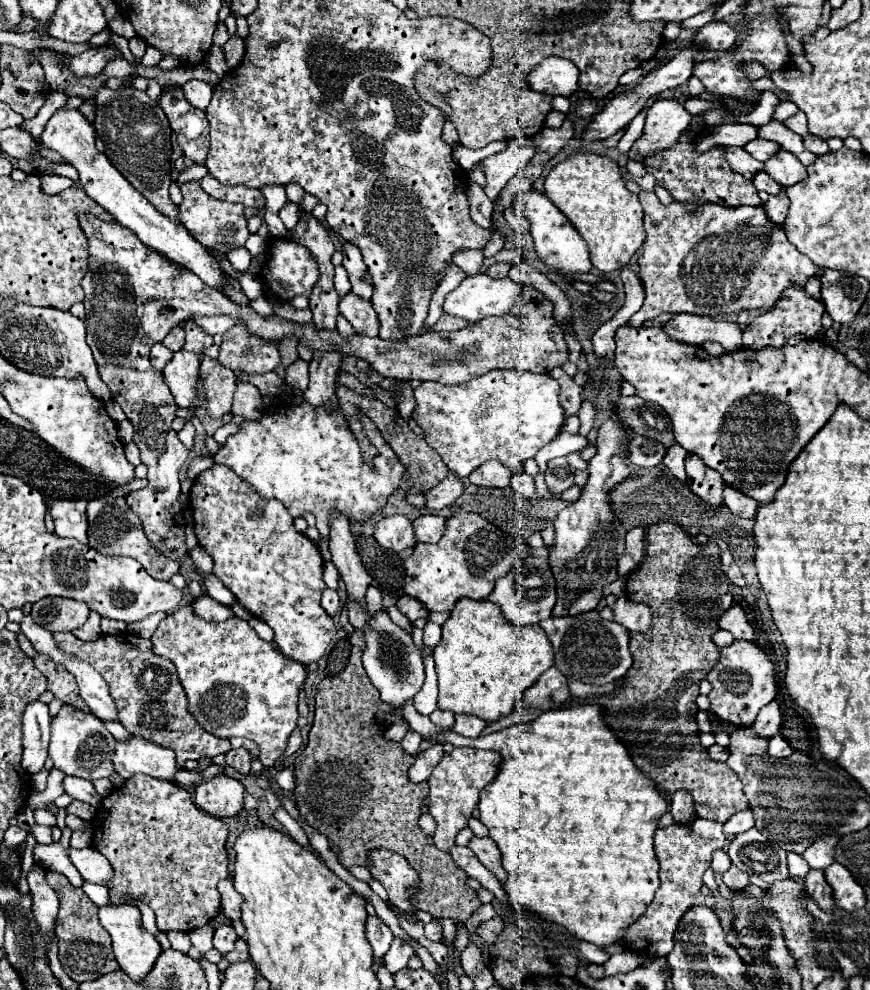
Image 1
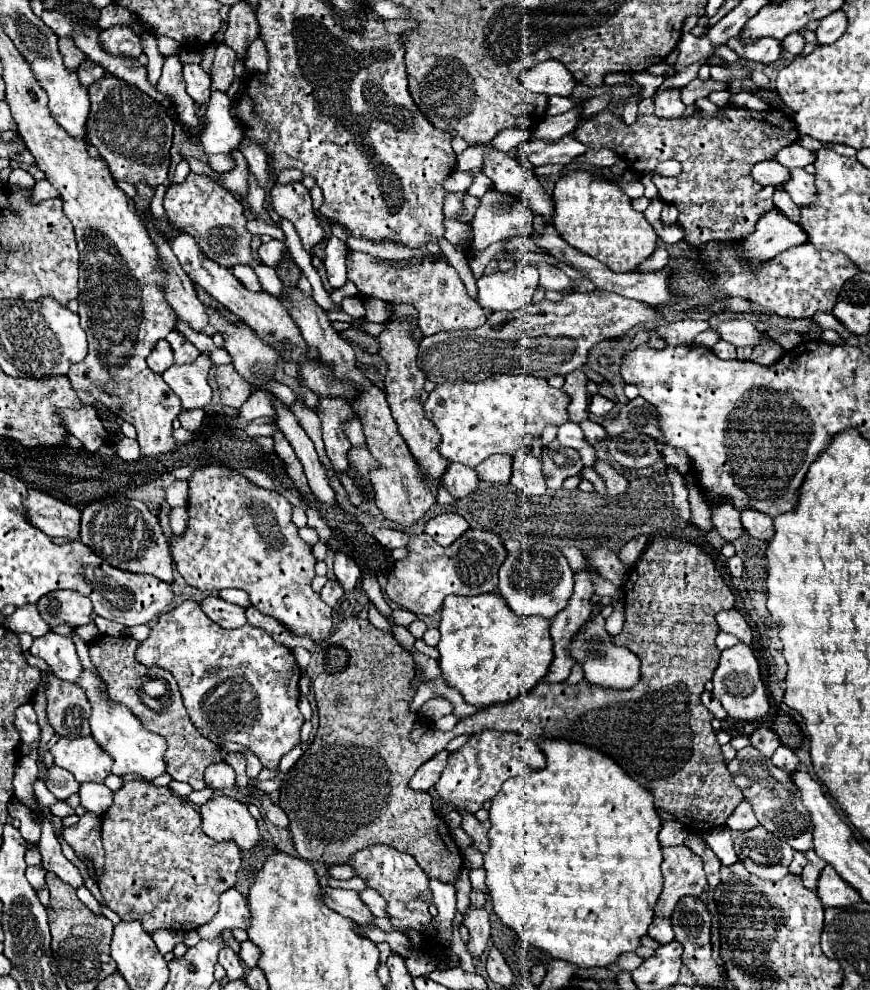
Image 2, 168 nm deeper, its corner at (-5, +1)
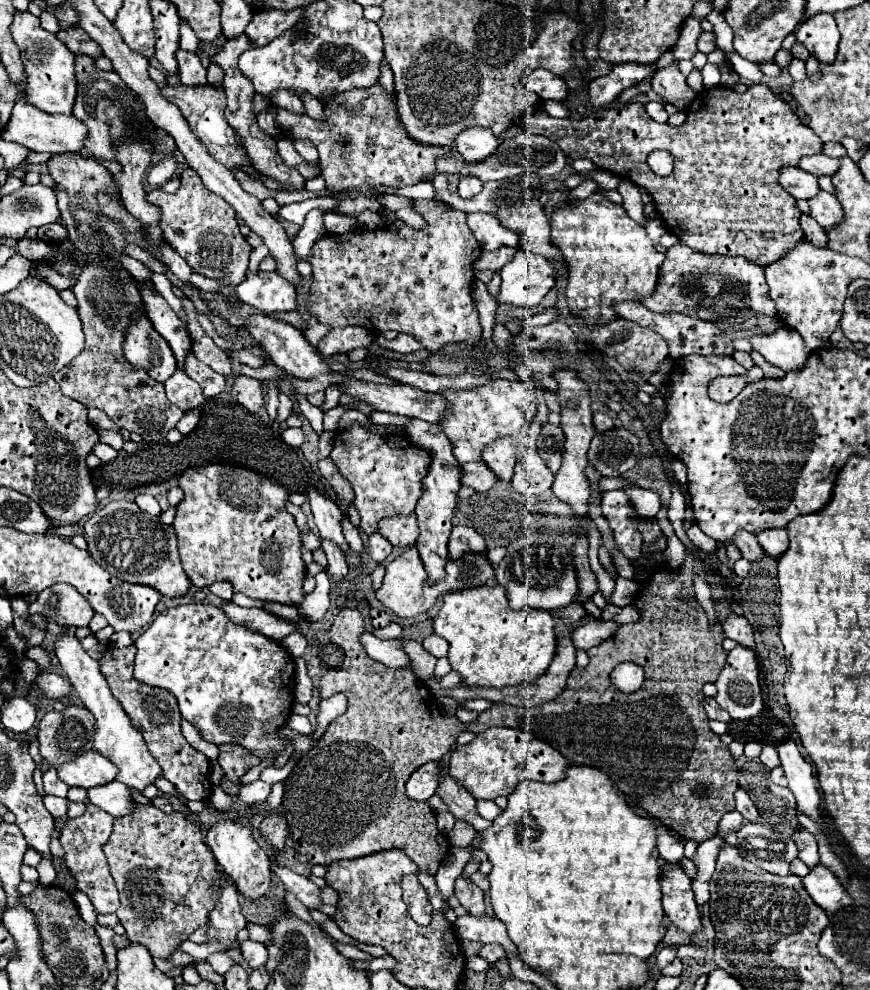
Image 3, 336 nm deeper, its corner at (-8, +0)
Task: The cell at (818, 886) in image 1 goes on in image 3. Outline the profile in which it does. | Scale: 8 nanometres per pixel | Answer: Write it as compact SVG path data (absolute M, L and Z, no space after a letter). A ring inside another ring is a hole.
M800 830L796 834L796 846L800 850L800 858L806 862L808 868L814 868L820 864L820 856L818 856L818 844L816 844L816 838L810 834L810 832L804 832Z

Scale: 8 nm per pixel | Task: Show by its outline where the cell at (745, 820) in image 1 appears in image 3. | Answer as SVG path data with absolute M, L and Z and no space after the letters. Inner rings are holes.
M738 788L736 790L736 810L744 816L744 820L748 820L748 822L756 822L758 820L758 810L756 810L756 806L754 806L754 802L752 802L752 798L742 790L742 788Z

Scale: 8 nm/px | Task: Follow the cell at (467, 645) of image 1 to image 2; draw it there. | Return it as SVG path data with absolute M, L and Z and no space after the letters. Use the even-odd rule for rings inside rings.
M495 591L477 597L447 595L441 607L441 619L437 629L441 633L441 641L437 649L441 653L439 667L443 671L443 679L451 687L457 687L467 703L479 709L489 707L493 703L513 701L519 695L531 691L547 675L547 669L553 661L553 641L549 635L549 621L535 615L529 619L521 619L519 615L513 615L505 599Z

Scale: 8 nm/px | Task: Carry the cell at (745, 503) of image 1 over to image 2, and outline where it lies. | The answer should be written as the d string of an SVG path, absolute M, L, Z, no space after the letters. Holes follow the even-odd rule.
M745 509L745 511L741 511L741 523L743 523L745 531L755 539L769 541L773 537L773 519L765 513Z

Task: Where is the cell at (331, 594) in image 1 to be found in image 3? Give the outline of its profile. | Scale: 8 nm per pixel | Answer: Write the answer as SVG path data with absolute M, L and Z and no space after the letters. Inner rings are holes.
M322 540L322 548L324 548L326 556L328 556L328 574L330 574L330 580L338 586L338 584L342 584L342 580L348 574L348 564L346 564L342 552L336 548L336 544L328 544L328 540Z

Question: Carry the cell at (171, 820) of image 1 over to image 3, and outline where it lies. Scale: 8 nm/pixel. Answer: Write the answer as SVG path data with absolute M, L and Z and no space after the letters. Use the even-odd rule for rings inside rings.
M134 802L130 814L114 818L114 830L104 844L104 854L120 892L120 908L116 914L126 928L130 942L144 944L154 958L168 958L182 940L186 940L194 930L206 926L216 904L216 896L220 894L218 890L224 886L226 874L218 866L196 820L190 820L184 812L174 810L172 814L166 814L152 804Z

